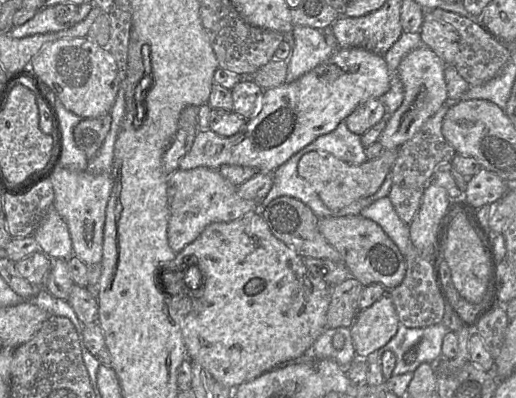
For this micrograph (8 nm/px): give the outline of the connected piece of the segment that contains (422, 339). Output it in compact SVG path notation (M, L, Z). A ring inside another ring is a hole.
M399 322L396 334L383 346L376 354L381 354L386 350L392 351L396 357L396 365L392 375L401 375L414 372L422 363L435 364L441 355L441 345L444 335L449 329L441 322L422 328L408 328Z

